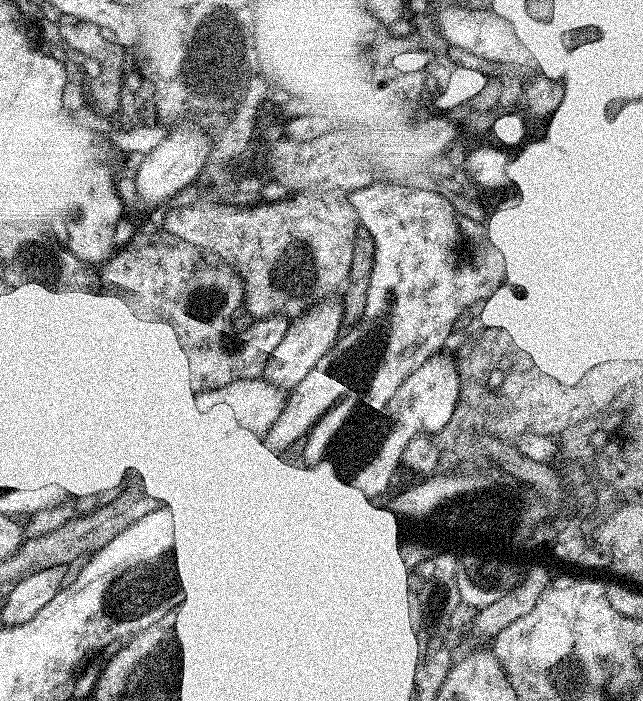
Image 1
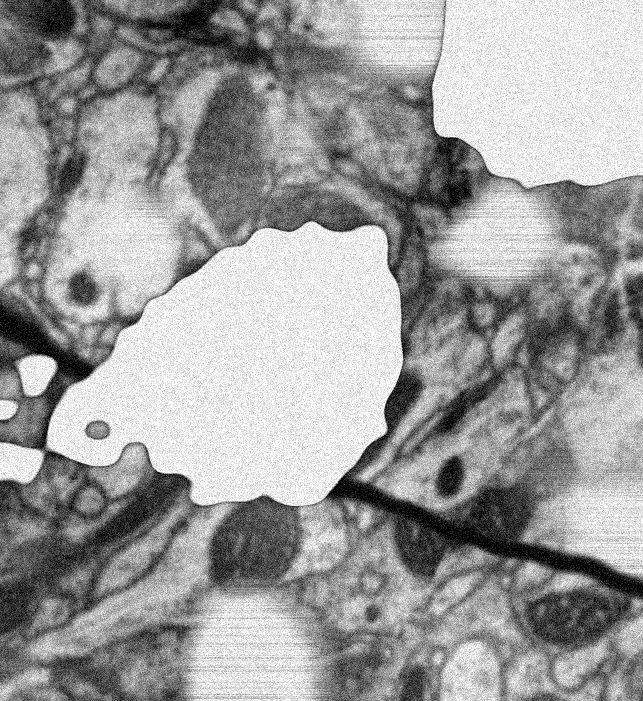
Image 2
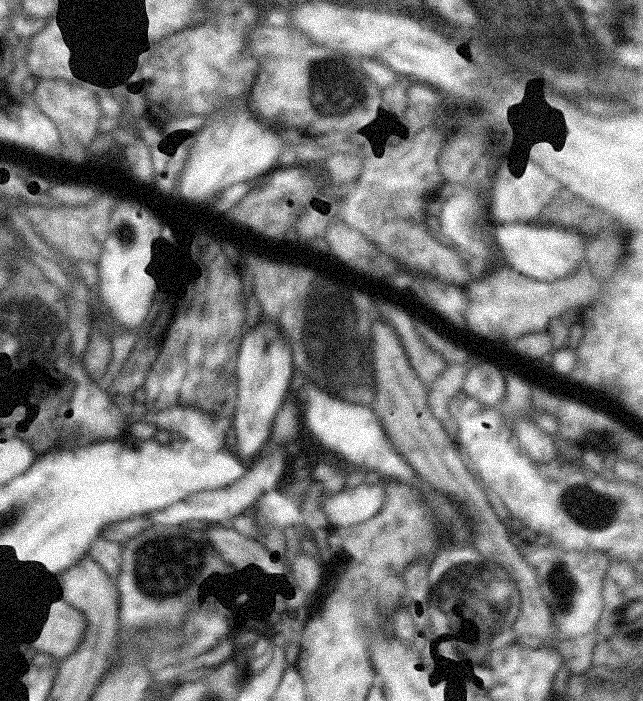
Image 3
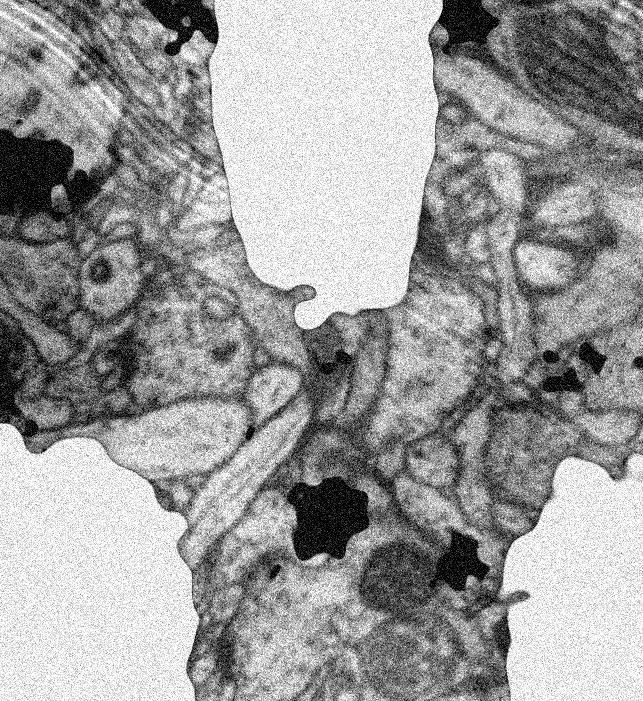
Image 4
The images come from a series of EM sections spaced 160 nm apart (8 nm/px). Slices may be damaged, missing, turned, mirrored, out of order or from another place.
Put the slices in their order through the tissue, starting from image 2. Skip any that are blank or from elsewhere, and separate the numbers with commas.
2, 1, 4, 3

